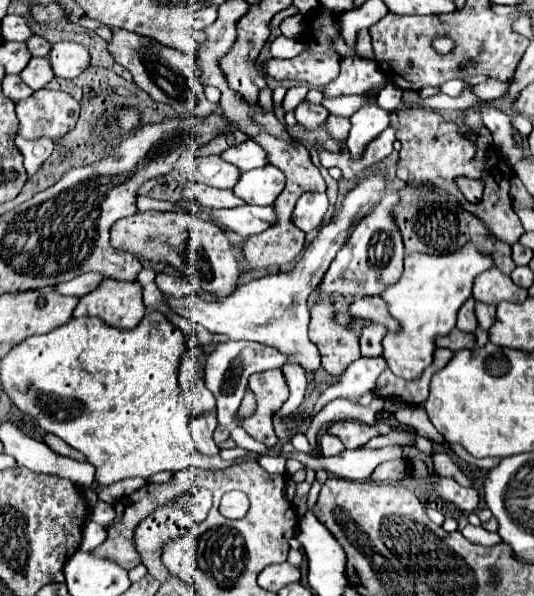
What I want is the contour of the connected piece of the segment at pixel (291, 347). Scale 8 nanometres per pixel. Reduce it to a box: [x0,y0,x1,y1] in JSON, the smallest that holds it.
[167,172,385,372]

